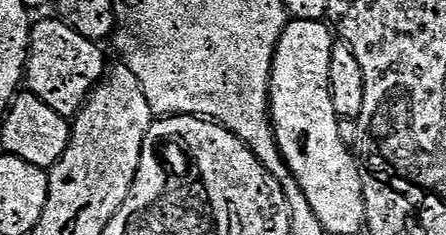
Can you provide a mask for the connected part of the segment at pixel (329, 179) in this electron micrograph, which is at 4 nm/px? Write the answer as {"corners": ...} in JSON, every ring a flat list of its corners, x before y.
{"corners":[[289,21,280,37,272,65,272,80,268,89,268,104,272,115,272,131,280,149,280,155,288,165,289,172,296,177,310,202,310,208,321,216,327,214,357,214,366,212,366,200,362,192,360,167,353,151,344,147,340,139,342,123,334,112,334,100,330,100,330,56,334,45,334,34,324,22,293,22]]}

